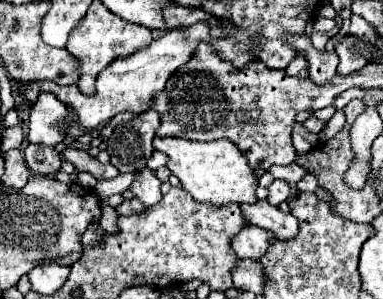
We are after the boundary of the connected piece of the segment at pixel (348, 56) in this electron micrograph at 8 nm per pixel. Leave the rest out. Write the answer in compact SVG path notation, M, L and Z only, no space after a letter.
M343 36L341 42L335 46L335 54L339 56L337 74L355 74L355 70L361 70L367 64L363 62L363 58L355 58L355 50L347 46L347 36Z

